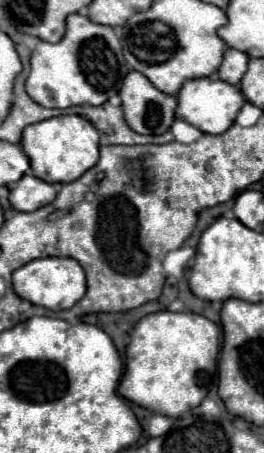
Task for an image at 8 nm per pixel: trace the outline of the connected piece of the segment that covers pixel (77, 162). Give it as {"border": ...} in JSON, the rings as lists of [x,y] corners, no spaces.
{"border":[[[59,115],[27,125],[21,147],[31,161],[33,175],[47,183],[73,183],[99,161],[99,133],[81,115]]]}

